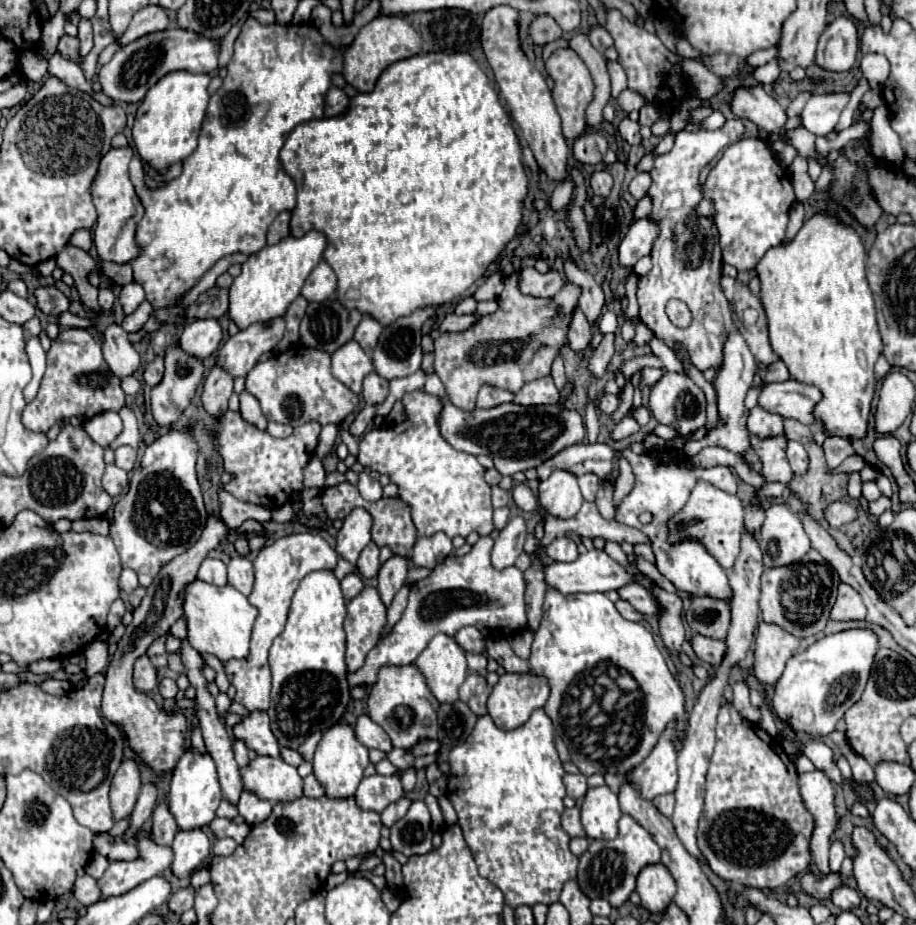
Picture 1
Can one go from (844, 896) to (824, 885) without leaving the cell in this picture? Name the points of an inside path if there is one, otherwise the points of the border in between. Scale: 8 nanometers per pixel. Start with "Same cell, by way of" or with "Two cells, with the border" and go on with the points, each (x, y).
Two cells, with the border (830, 898), (832, 892), (836, 888), (842, 887), (846, 882)

